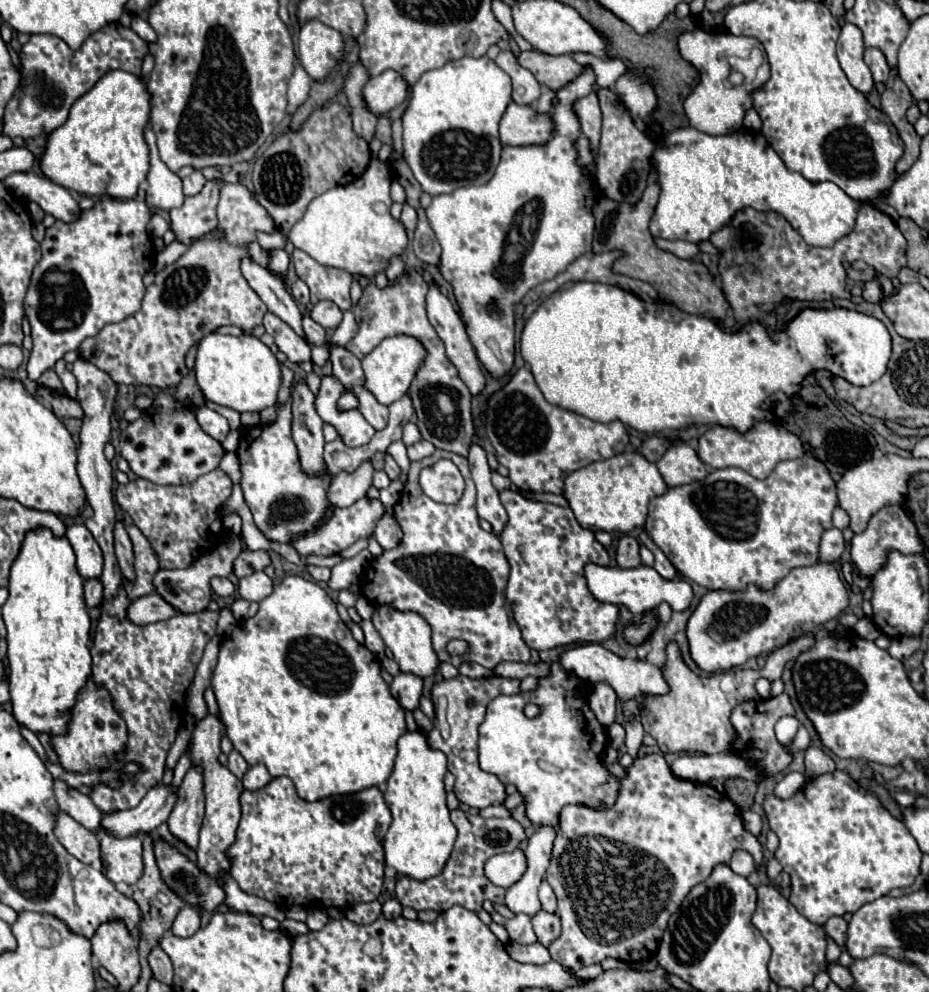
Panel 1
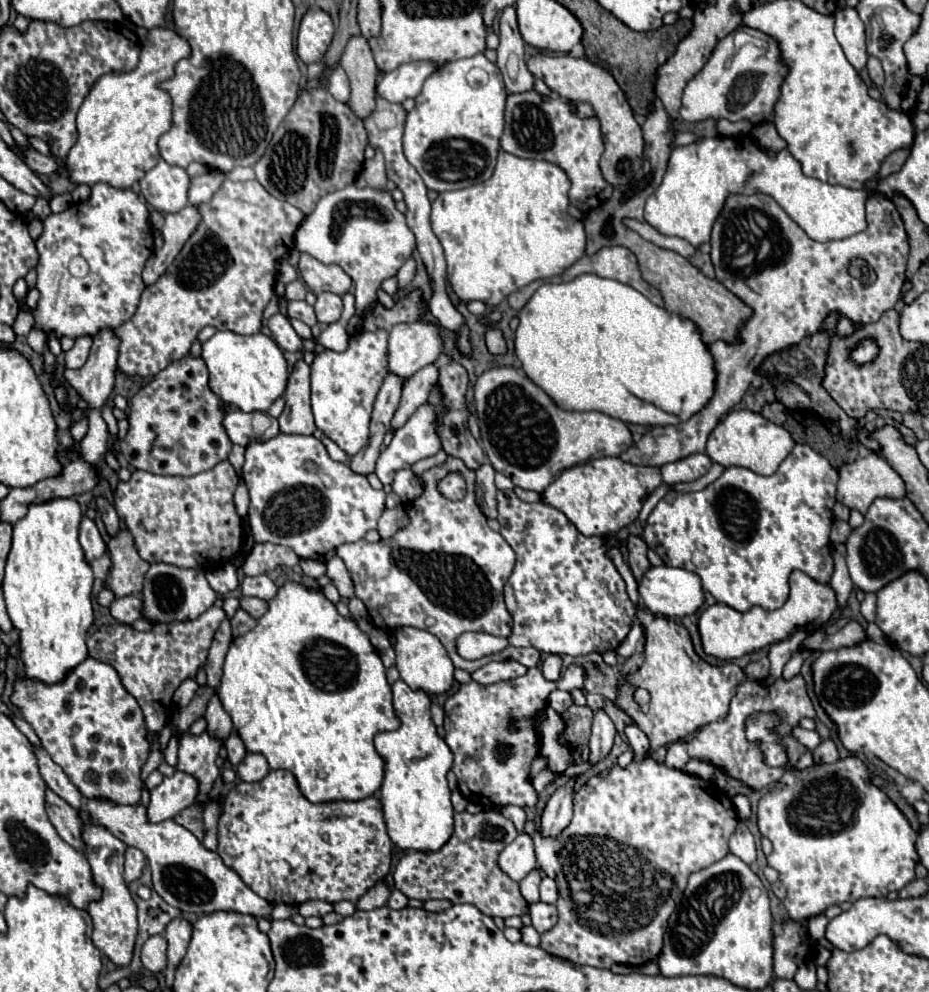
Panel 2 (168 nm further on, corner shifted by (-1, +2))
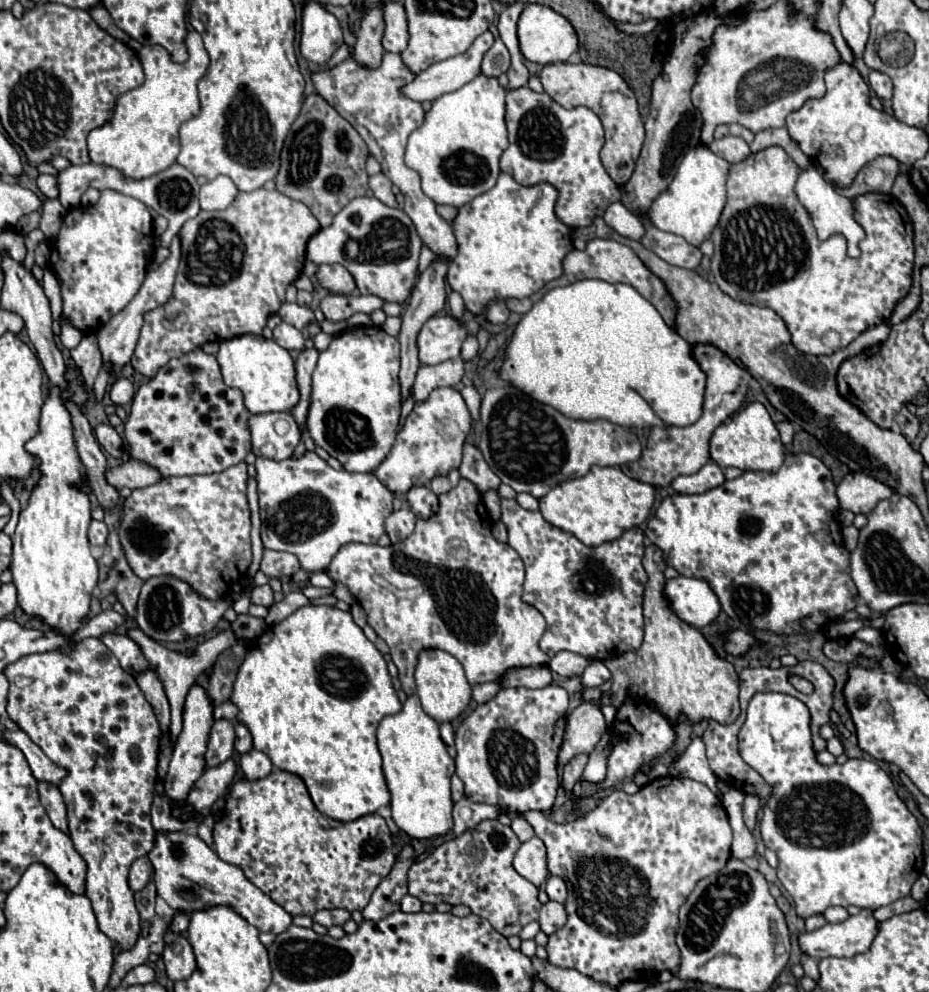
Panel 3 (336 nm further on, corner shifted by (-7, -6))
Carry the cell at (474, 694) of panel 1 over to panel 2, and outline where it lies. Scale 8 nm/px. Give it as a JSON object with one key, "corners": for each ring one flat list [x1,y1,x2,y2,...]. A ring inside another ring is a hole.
{"corners":[[529,667,525,677,481,685,475,681,461,683,459,689,447,697,445,713,451,721,445,743,455,755,453,773,457,775,459,791,467,801,483,807,533,807,537,793,527,781,529,767,537,757,537,735,531,727,531,717,545,709,547,695,557,689,557,683,547,681,537,667],[509,717,517,719,517,729,509,729]]}

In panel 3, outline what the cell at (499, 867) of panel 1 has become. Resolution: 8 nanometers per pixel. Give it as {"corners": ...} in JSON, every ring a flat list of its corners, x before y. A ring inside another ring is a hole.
{"corners":[[531,837,529,841,525,841,515,855,513,867,519,875,523,875,525,879,529,879,533,885,539,887,549,875,543,841,539,837]]}

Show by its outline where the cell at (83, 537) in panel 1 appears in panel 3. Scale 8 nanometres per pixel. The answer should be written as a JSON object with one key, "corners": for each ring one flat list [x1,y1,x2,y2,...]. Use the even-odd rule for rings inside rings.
{"corners":[[91,521,89,525,89,543,91,545,103,545,107,539,107,525,103,521]]}

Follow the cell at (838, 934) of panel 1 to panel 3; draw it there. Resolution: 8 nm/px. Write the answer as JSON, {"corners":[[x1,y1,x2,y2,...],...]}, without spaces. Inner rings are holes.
{"corners":[[831,907,831,909,827,909,823,915,825,915,825,919,827,919,829,923,841,923,841,921,845,921,845,919,849,917,849,913,847,913,845,907]]}

